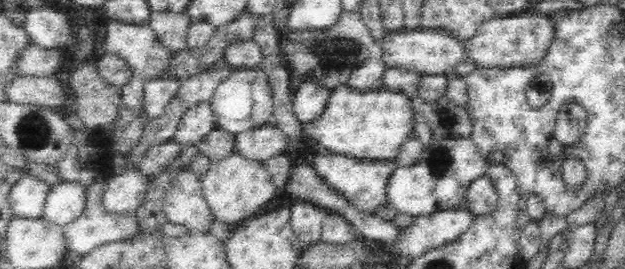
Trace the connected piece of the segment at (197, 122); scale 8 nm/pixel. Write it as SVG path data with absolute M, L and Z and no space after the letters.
M197 100L189 104L179 118L177 128L174 132L174 139L183 144L195 144L201 136L205 136L216 128L213 120L210 102L207 100Z

